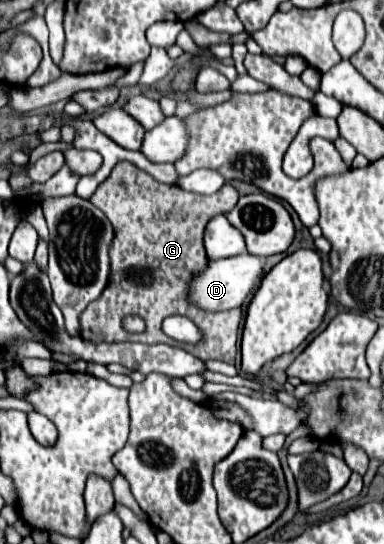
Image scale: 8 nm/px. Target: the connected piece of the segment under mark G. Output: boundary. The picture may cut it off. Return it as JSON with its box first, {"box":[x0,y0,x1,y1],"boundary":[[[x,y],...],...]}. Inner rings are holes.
{"box":[80,163,242,363],"boundary":[[[118,163],[110,177],[94,191],[90,201],[112,221],[114,241],[110,247],[110,281],[98,301],[92,301],[80,317],[80,335],[94,343],[166,343],[186,349],[194,357],[208,361],[218,359],[234,363],[236,341],[242,321],[242,309],[224,313],[204,313],[188,303],[188,281],[196,271],[208,263],[202,235],[210,217],[228,213],[238,203],[238,191],[224,185],[214,195],[198,195],[180,189],[178,185],[164,185],[154,181],[144,171],[130,163]],[[130,313],[146,321],[146,331],[132,335],[122,329],[122,319]],[[170,315],[184,315],[200,329],[202,339],[194,345],[180,343],[162,333],[162,321]]]}

